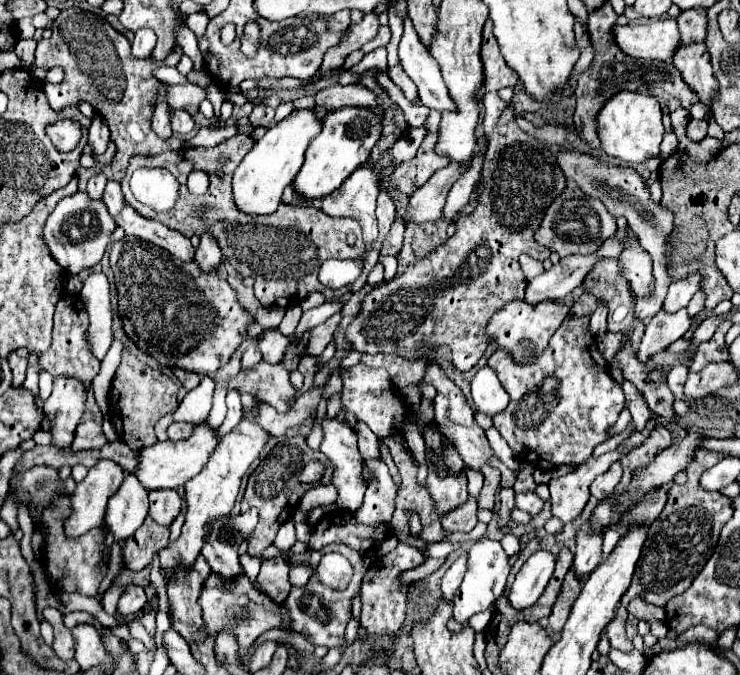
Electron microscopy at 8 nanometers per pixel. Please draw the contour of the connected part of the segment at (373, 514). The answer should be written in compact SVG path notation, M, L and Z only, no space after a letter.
M367 460L367 466L373 470L375 480L367 486L363 506L355 512L355 516L363 524L375 524L383 520L391 522L395 510L397 484L389 476L389 470L381 460Z

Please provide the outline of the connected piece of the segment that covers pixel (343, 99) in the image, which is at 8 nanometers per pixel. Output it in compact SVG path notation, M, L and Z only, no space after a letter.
M333 84L323 88L321 92L315 94L315 102L327 106L329 110L339 110L345 106L369 106L369 108L379 108L379 102L371 90L359 84Z

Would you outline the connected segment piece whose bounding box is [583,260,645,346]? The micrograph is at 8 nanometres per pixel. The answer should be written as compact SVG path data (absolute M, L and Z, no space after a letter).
M601 260L595 270L583 282L585 292L593 292L595 296L603 296L609 306L607 330L609 332L627 332L637 324L637 346L643 336L643 322L637 322L633 316L635 304L631 302L627 280L621 276L619 264L615 260Z

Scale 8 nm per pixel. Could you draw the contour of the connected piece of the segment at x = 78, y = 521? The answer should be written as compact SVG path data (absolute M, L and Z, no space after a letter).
M101 460L93 468L89 468L87 478L77 484L75 492L71 494L71 514L63 520L63 528L67 536L77 538L81 534L87 534L93 528L105 528L105 510L107 510L107 500L119 490L121 482L125 478L123 468L119 468L111 460Z

